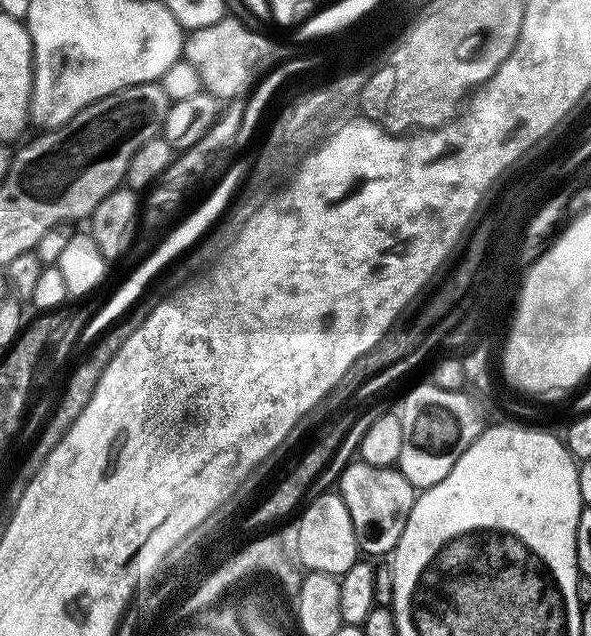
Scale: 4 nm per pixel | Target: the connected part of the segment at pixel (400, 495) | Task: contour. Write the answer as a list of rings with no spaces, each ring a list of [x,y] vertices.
[[[354,459],[341,473],[341,486],[339,492],[343,503],[347,503],[347,515],[351,515],[351,523],[355,527],[355,539],[358,550],[370,558],[392,554],[393,549],[399,543],[403,535],[403,527],[407,527],[407,519],[411,515],[411,507],[415,500],[413,484],[401,474],[400,469],[384,465],[375,467],[371,463],[360,459]]]

